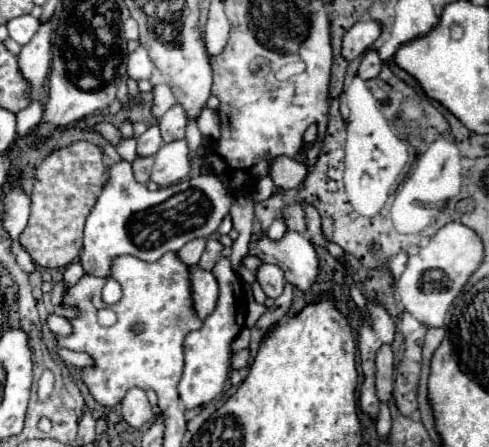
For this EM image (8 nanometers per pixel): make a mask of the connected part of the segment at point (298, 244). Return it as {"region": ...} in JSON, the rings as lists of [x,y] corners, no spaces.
{"region":[[[287,231],[281,241],[271,241],[267,235],[261,235],[259,239],[253,237],[251,245],[249,245],[249,253],[257,255],[263,263],[279,265],[285,271],[287,283],[291,283],[299,291],[309,291],[315,285],[317,277],[319,277],[319,257],[317,257],[317,251],[315,251],[313,243],[307,239],[307,235],[301,235],[297,231]]]}

